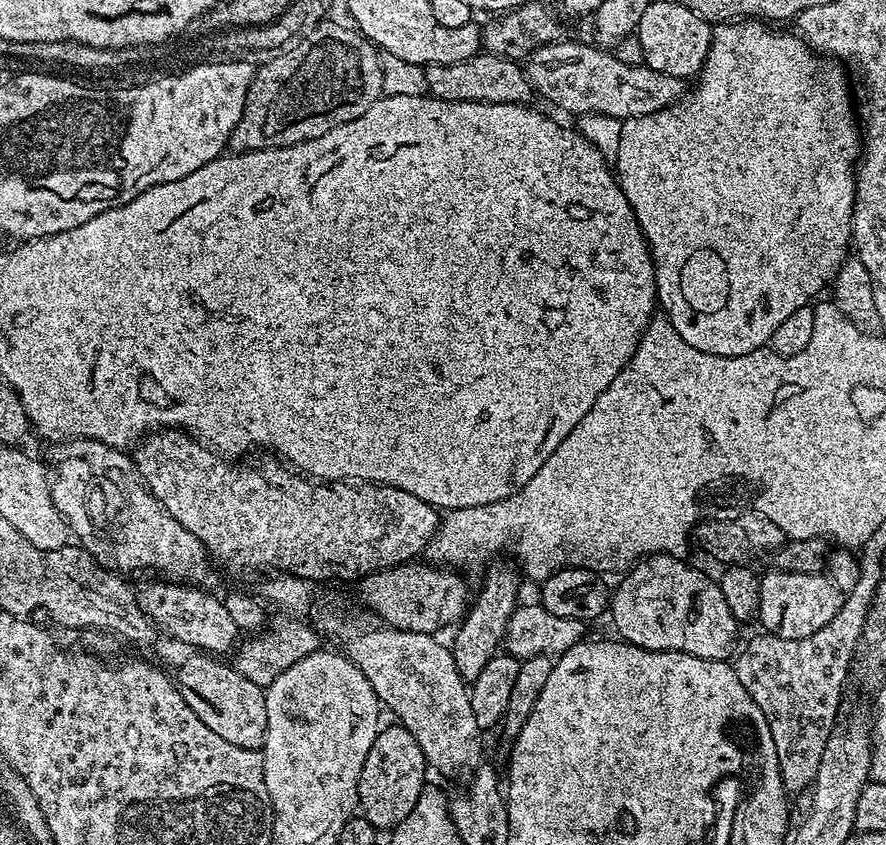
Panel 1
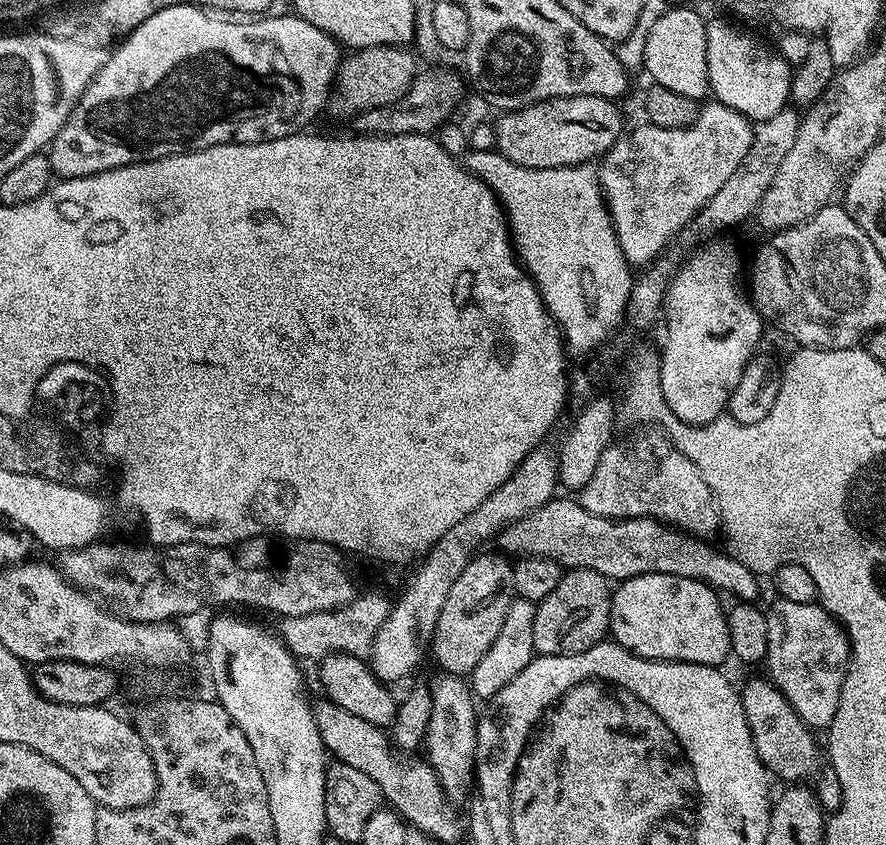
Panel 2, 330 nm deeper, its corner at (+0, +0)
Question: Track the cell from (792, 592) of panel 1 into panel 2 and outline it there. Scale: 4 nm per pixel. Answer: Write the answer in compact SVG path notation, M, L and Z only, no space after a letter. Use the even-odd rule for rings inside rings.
M775 601L776 605L767 609L768 617L768 658L766 661L767 675L771 682L780 689L788 700L798 718L812 730L824 730L831 724L838 710L838 698L842 694L842 682L848 673L848 657L850 649L848 636L844 627L839 624L819 603Z

